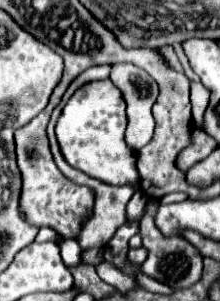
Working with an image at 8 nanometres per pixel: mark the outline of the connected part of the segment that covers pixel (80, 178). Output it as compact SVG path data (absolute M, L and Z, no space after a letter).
M55 129L53 131L47 131L50 149L52 156L54 156L54 162L56 162L56 166L62 170L62 174L68 178L68 180L72 180L72 182L76 182L76 184L84 184L84 186L90 186L92 190L94 190L94 194L96 194L96 202L94 202L94 212L92 212L92 220L86 224L86 228L80 232L80 236L78 236L78 242L80 242L80 246L84 248L84 250L88 250L88 248L102 248L104 244L106 244L106 240L110 240L112 236L114 236L114 232L118 230L118 226L122 226L122 224L126 224L126 204L128 204L128 200L132 198L132 194L134 194L134 190L128 186L108 186L108 184L102 184L100 180L92 180L90 176L86 176L84 172L80 172L80 170L76 170L76 168L72 168L70 164L66 164L64 162L64 158L62 158L62 154L60 154L60 148L58 148L58 141L55 135Z

